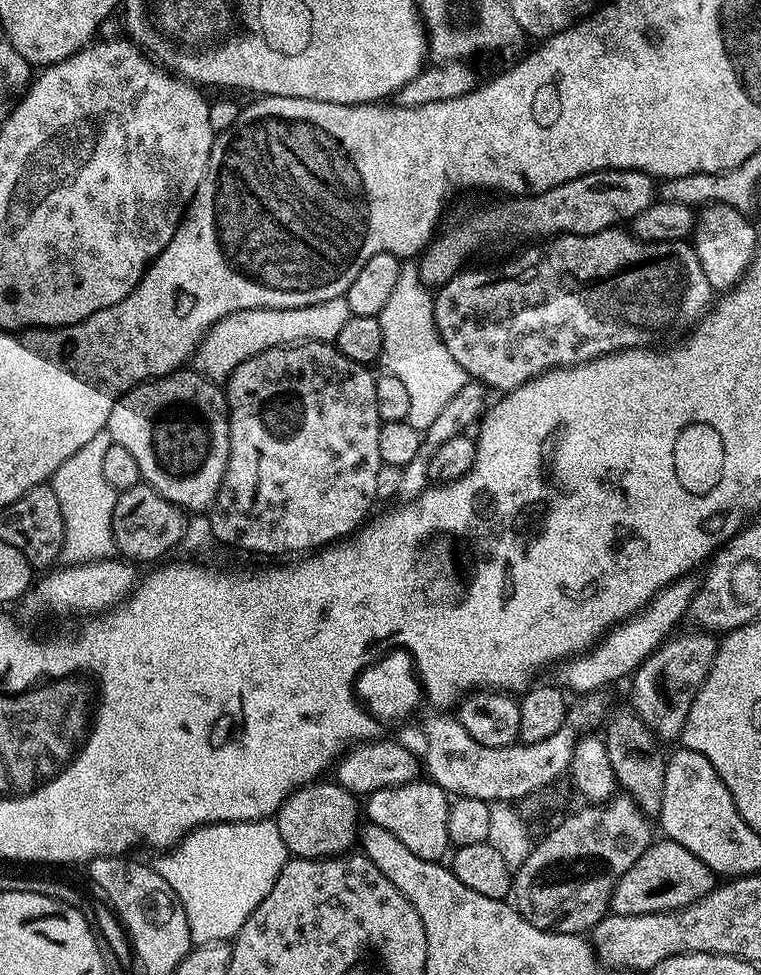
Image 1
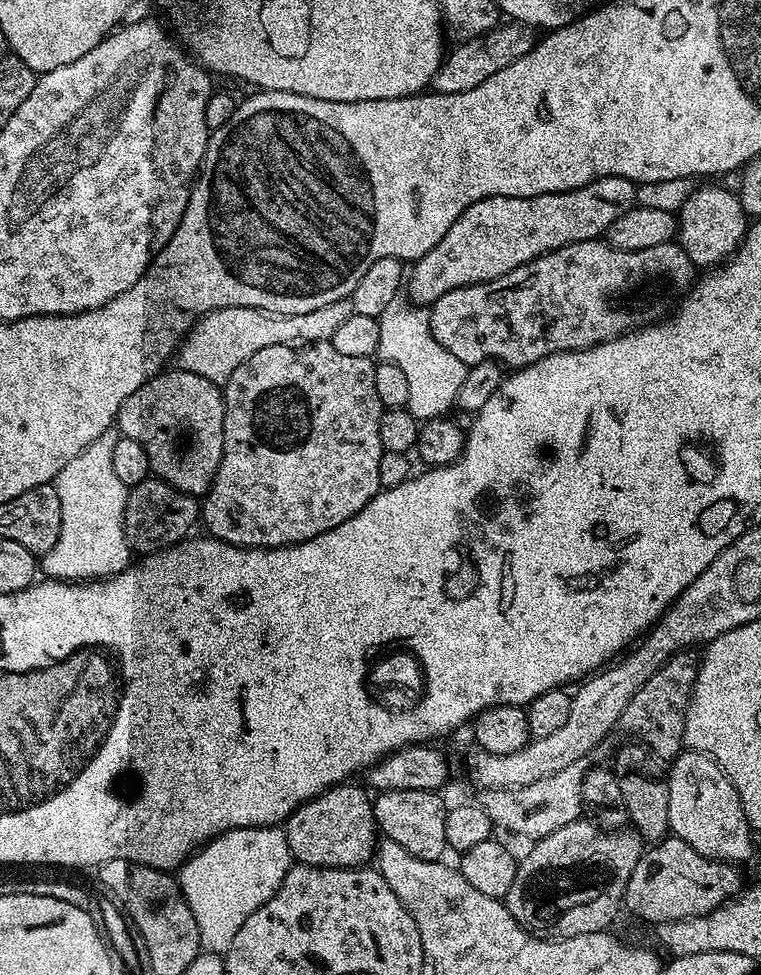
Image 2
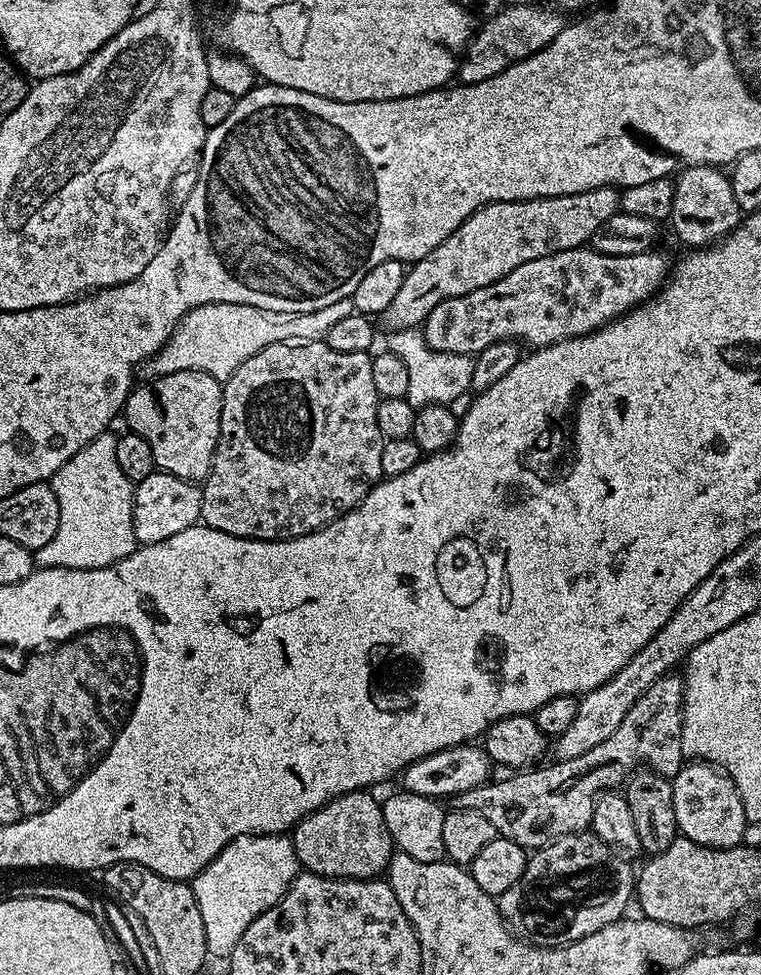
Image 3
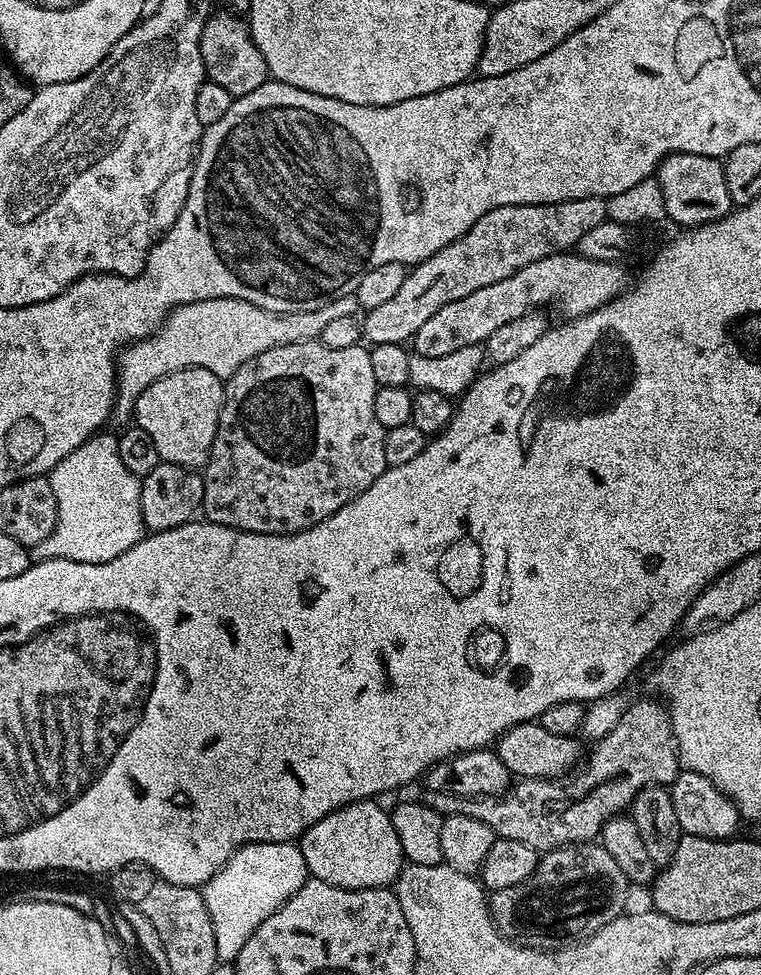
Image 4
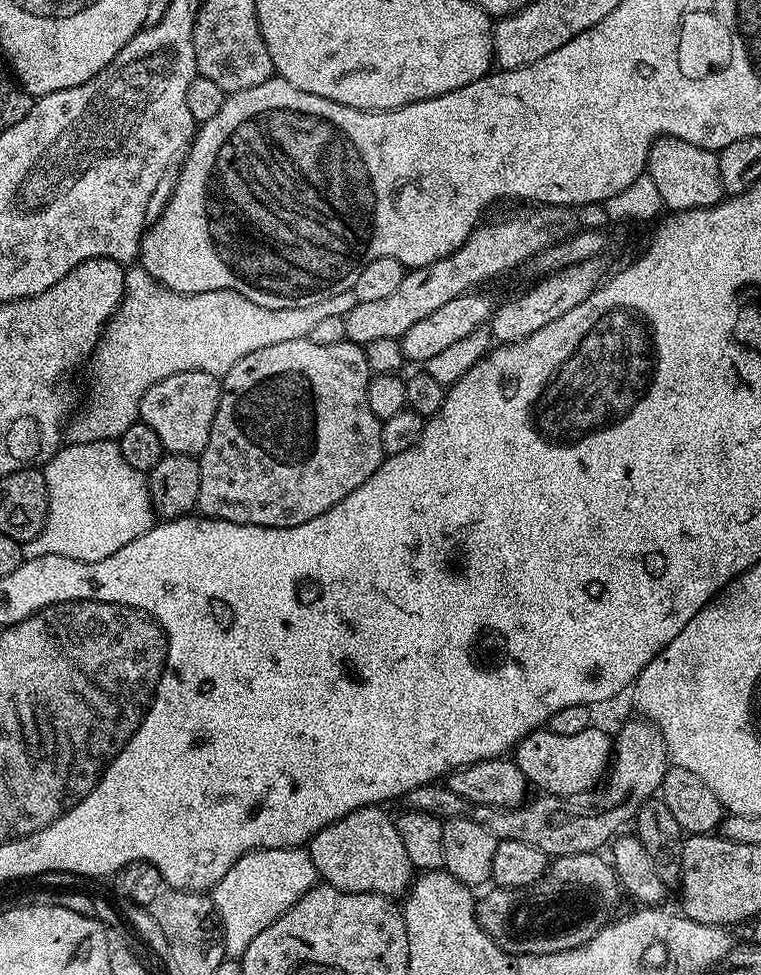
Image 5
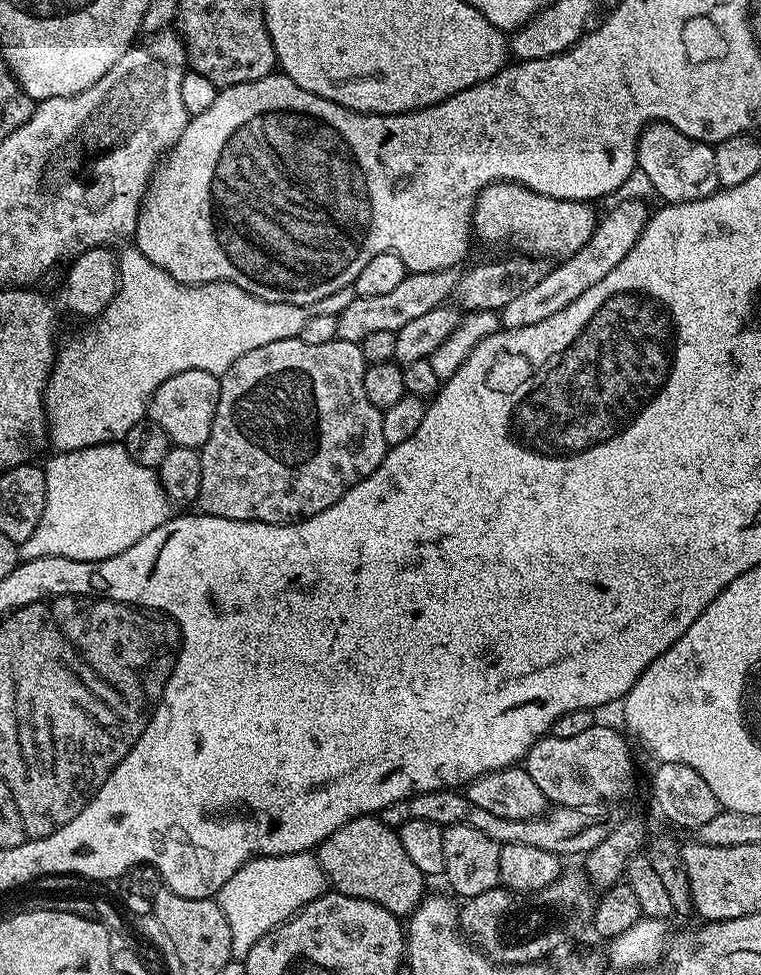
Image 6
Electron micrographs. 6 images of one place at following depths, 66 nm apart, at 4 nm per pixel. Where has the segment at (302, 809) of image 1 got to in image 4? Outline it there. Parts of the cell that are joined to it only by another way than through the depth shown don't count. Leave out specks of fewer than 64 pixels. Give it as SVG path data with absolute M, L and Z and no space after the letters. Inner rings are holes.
M375 799L356 800L326 814L326 818L314 822L314 826L310 826L300 835L298 843L302 850L302 858L306 858L309 877L339 888L362 890L395 885L406 863L402 842L398 842L398 833L394 830L389 809L387 807L384 809Z

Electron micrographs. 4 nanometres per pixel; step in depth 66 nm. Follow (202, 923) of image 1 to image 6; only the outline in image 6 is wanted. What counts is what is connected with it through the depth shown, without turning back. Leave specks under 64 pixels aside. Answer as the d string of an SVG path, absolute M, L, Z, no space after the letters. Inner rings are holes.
M295 852L285 856L253 855L220 887L218 893L218 903L222 914L226 914L226 922L230 922L233 953L240 958L247 956L258 938L277 928L288 917L295 916L304 905L321 895L325 888L324 871L320 869L320 864L312 852Z

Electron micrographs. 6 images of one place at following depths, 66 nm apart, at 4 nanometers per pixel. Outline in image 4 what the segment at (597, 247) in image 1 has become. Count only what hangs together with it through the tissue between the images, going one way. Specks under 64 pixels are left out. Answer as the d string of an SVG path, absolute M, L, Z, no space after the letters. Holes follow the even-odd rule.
M572 250L530 262L530 266L522 266L510 278L502 278L494 286L482 286L482 290L466 294L466 298L442 306L412 335L411 351L426 358L441 358L464 346L483 345L498 326L506 326L506 322L514 322L514 318L522 318L533 310L544 310L547 304L553 304L564 315L561 317L576 320L598 310L629 287L624 266L620 262L591 260Z

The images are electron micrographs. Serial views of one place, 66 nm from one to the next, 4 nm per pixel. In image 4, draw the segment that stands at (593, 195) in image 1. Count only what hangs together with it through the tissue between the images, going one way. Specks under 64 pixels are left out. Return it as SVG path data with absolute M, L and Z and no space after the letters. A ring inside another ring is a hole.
M602 196L557 204L515 204L490 210L464 236L450 242L450 246L442 246L438 254L409 267L401 288L390 302L363 313L363 339L372 346L411 341L412 335L436 311L442 310L442 306L450 306L450 302L458 302L458 298L466 298L466 294L474 294L482 286L494 286L494 282L510 278L510 274L522 266L530 266L530 262L575 249L582 234L606 219L608 202Z

